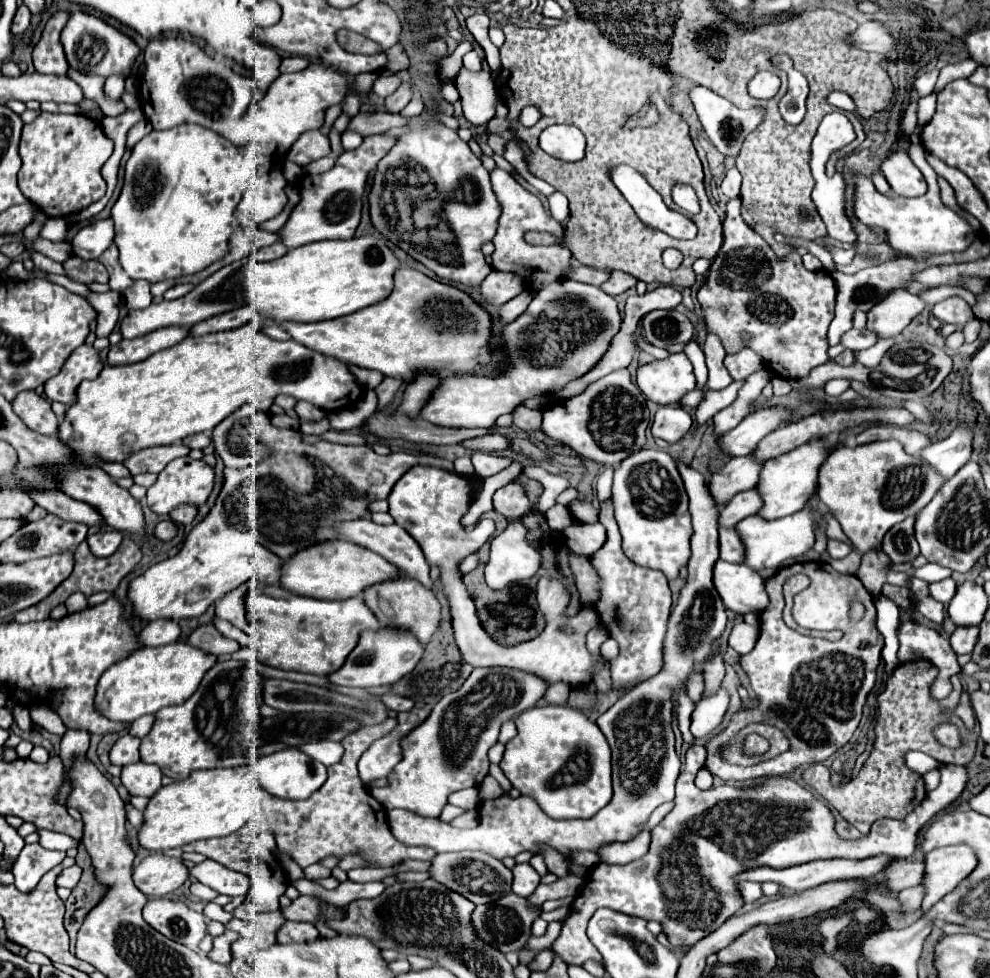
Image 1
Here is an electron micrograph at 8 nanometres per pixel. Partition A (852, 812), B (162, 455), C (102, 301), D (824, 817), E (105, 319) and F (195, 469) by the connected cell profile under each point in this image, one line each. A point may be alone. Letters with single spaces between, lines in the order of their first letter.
A
B
C E
D
F

